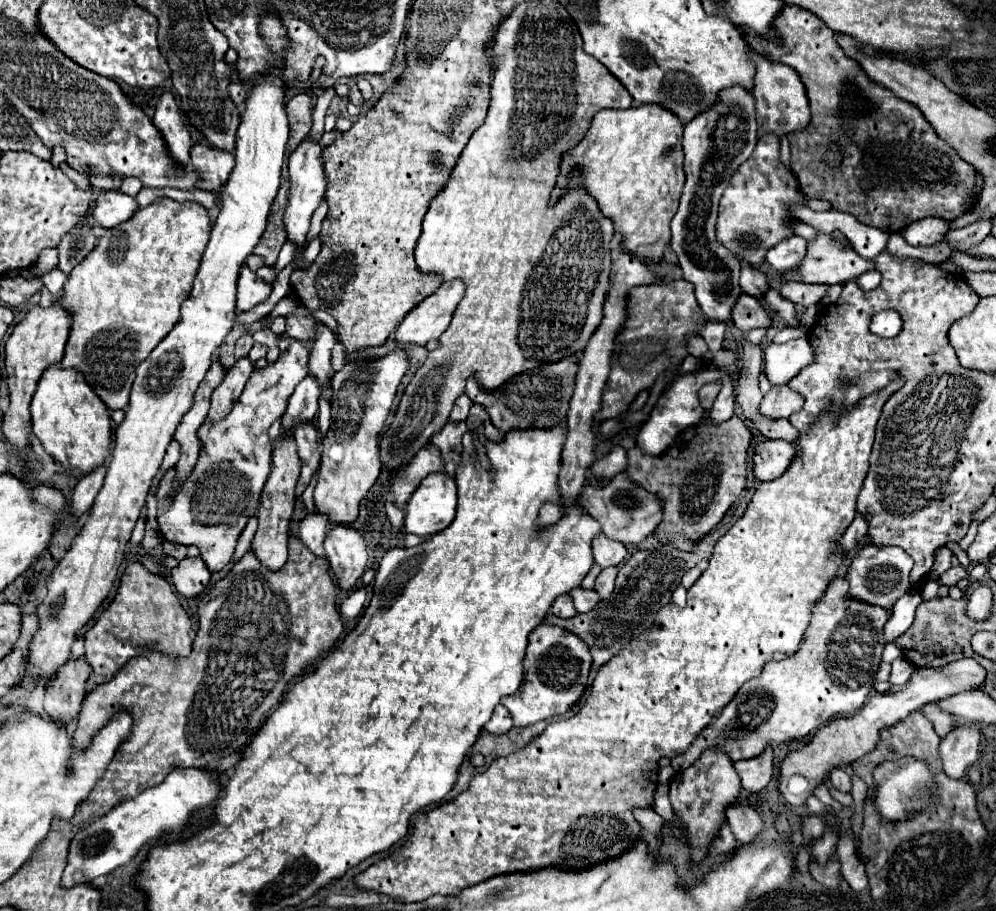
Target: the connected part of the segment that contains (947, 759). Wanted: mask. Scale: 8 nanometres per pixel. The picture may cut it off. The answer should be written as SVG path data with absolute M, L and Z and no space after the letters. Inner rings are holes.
M959 726L941 740L939 754L943 760L943 772L949 778L965 778L967 768L973 766L979 756L979 738L975 726Z

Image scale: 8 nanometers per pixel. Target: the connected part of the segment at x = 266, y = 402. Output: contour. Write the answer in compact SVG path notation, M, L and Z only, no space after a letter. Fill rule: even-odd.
M291 340L289 350L285 354L281 354L275 364L271 364L271 366L267 366L263 370L253 370L241 398L233 404L233 410L225 416L225 420L221 420L215 426L209 424L209 420L205 420L205 424L201 426L201 430L199 430L199 438L201 438L199 462L195 466L193 474L185 480L181 492L173 498L171 506L167 504L167 496L169 496L171 486L173 486L175 468L167 470L167 474L159 482L159 490L157 490L159 518L157 520L159 520L161 536L167 542L173 542L173 544L197 546L201 550L201 558L205 560L205 564L207 564L207 568L211 572L219 572L229 564L241 530L245 528L247 520L257 514L259 496L261 496L265 480L269 478L269 472L271 472L273 442L271 442L267 430L275 420L279 420L285 414L287 400L293 394L293 388L307 376L307 362L309 362L309 350L307 350L305 342Z

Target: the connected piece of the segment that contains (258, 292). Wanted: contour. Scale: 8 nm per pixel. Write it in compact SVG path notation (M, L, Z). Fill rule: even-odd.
M247 264L241 266L239 278L237 278L237 308L249 310L257 304L261 304L265 298L269 298L271 286L265 284L253 270L249 270Z

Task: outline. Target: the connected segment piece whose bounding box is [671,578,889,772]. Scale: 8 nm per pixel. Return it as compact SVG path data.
M835 578L829 584L829 590L811 610L811 624L799 650L787 660L769 662L759 678L745 682L691 748L671 760L677 772L699 760L705 748L723 748L731 762L755 758L767 746L803 740L823 722L837 714L851 714L865 704L881 664L883 626L889 620L889 610L847 600L847 590L849 582L845 578Z

